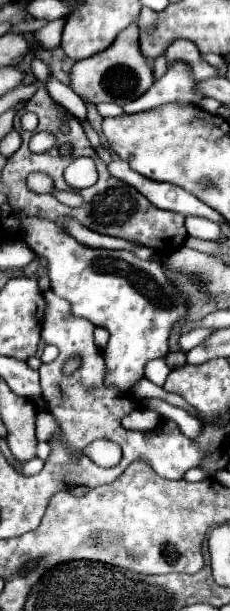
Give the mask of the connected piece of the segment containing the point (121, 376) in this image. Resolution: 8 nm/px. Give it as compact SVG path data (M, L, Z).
M25 219L23 241L49 263L49 279L55 295L71 303L71 311L77 317L89 319L93 325L105 327L109 331L109 340L103 349L105 359L105 385L117 387L121 393L129 393L131 387L143 379L143 365L149 359L167 355L167 339L173 323L185 319L185 305L175 287L167 281L163 265L155 259L141 261L131 251L107 251L107 249L89 249L79 245L69 233L63 233L53 221L45 219Z

